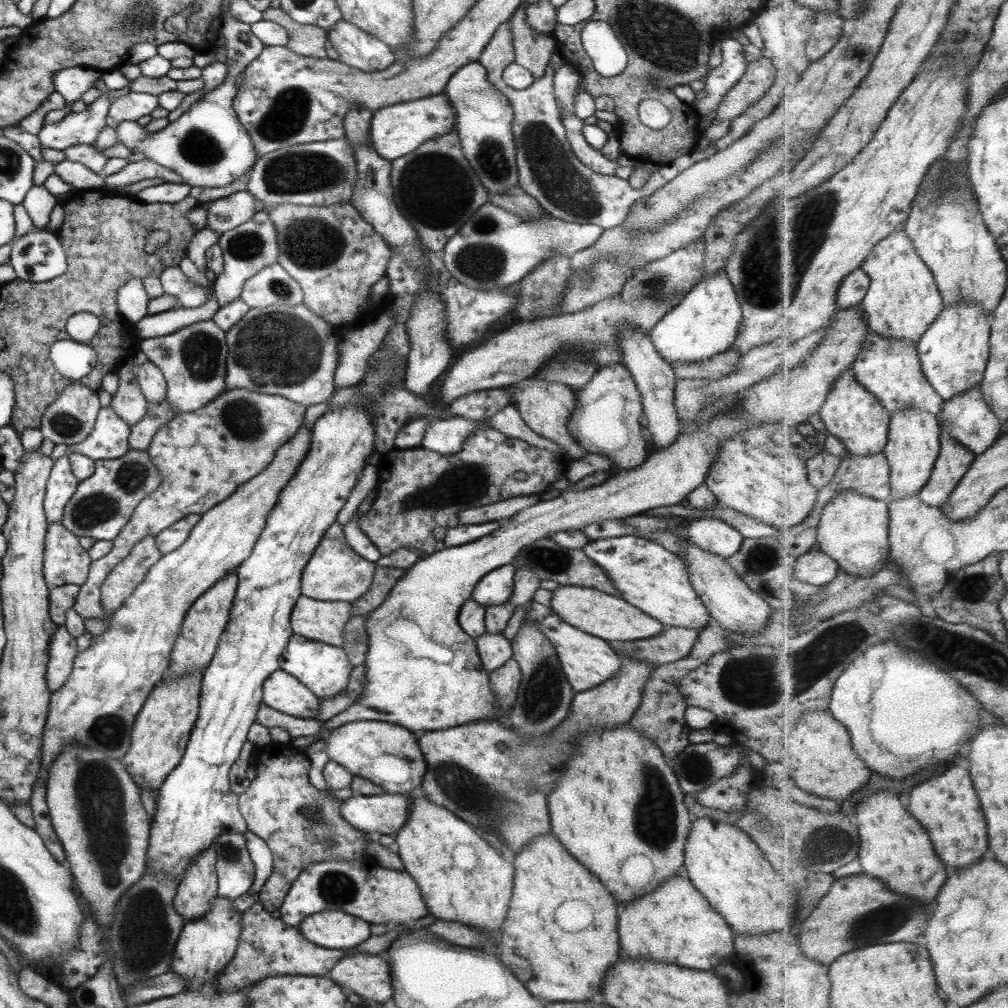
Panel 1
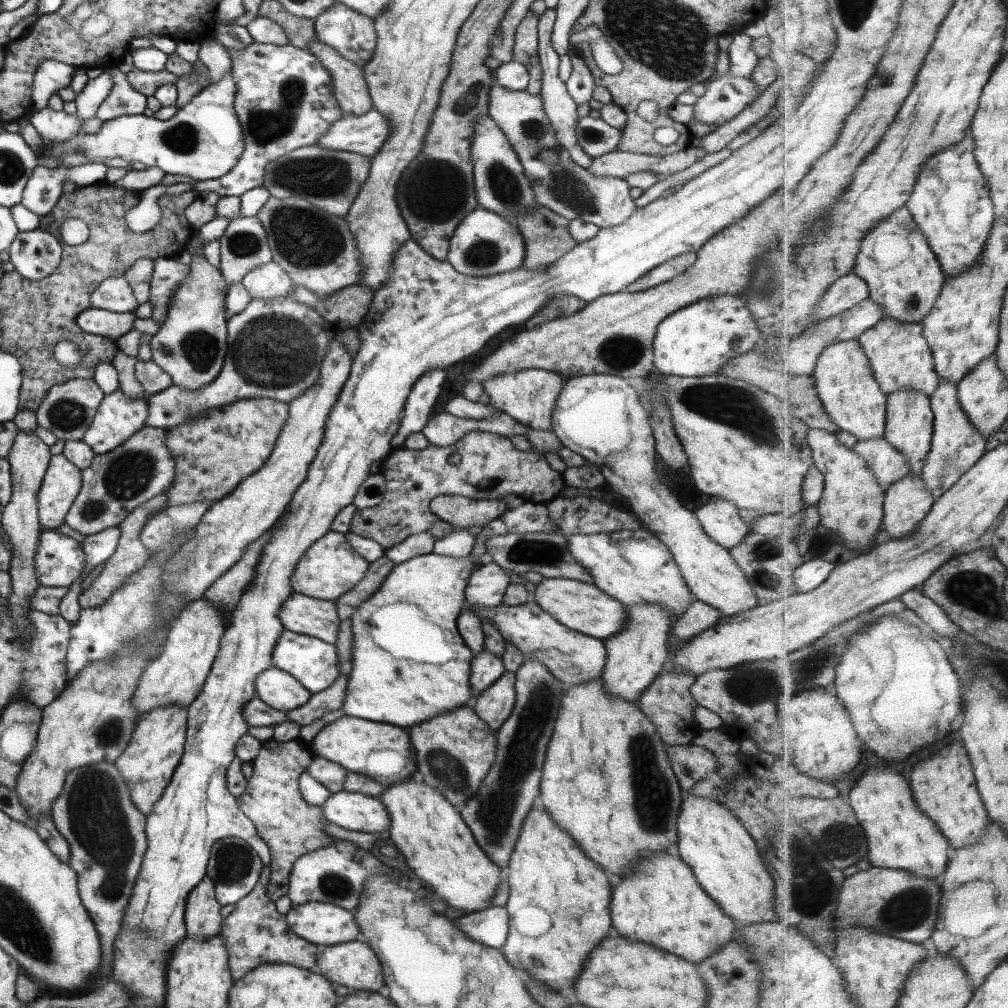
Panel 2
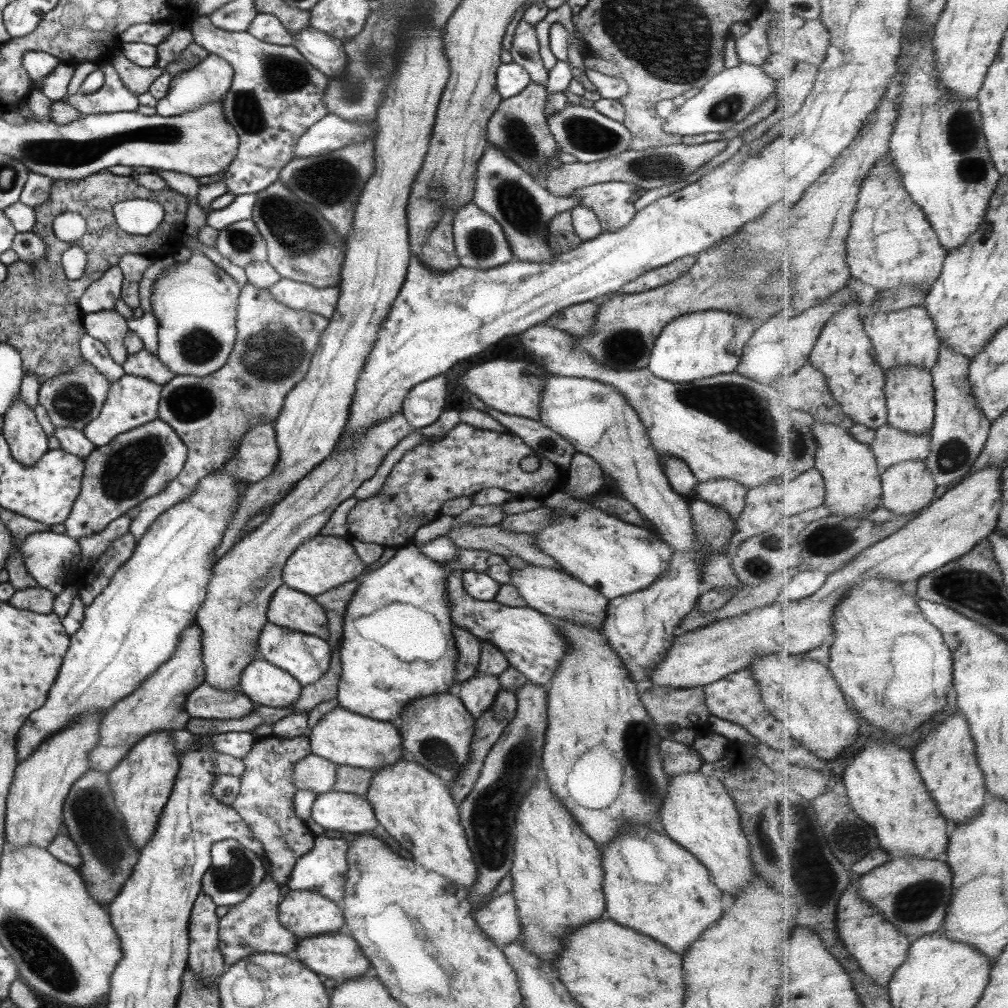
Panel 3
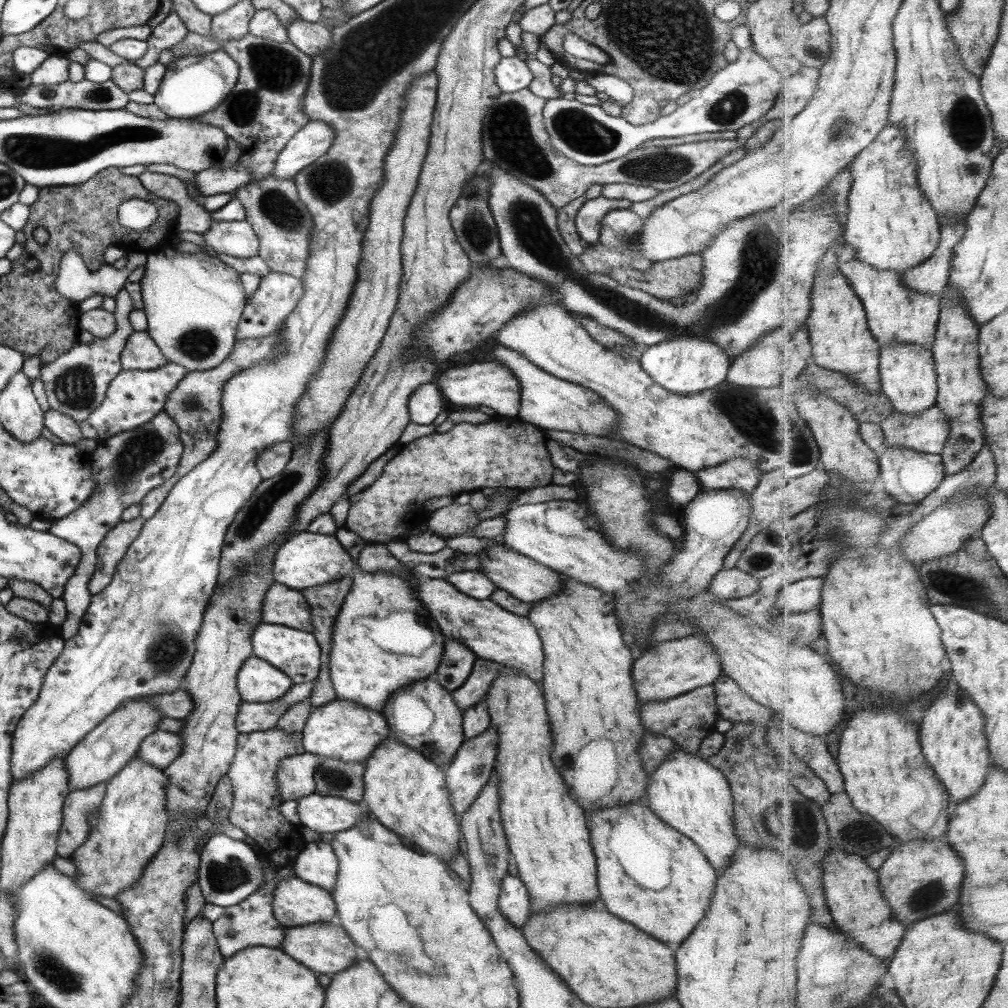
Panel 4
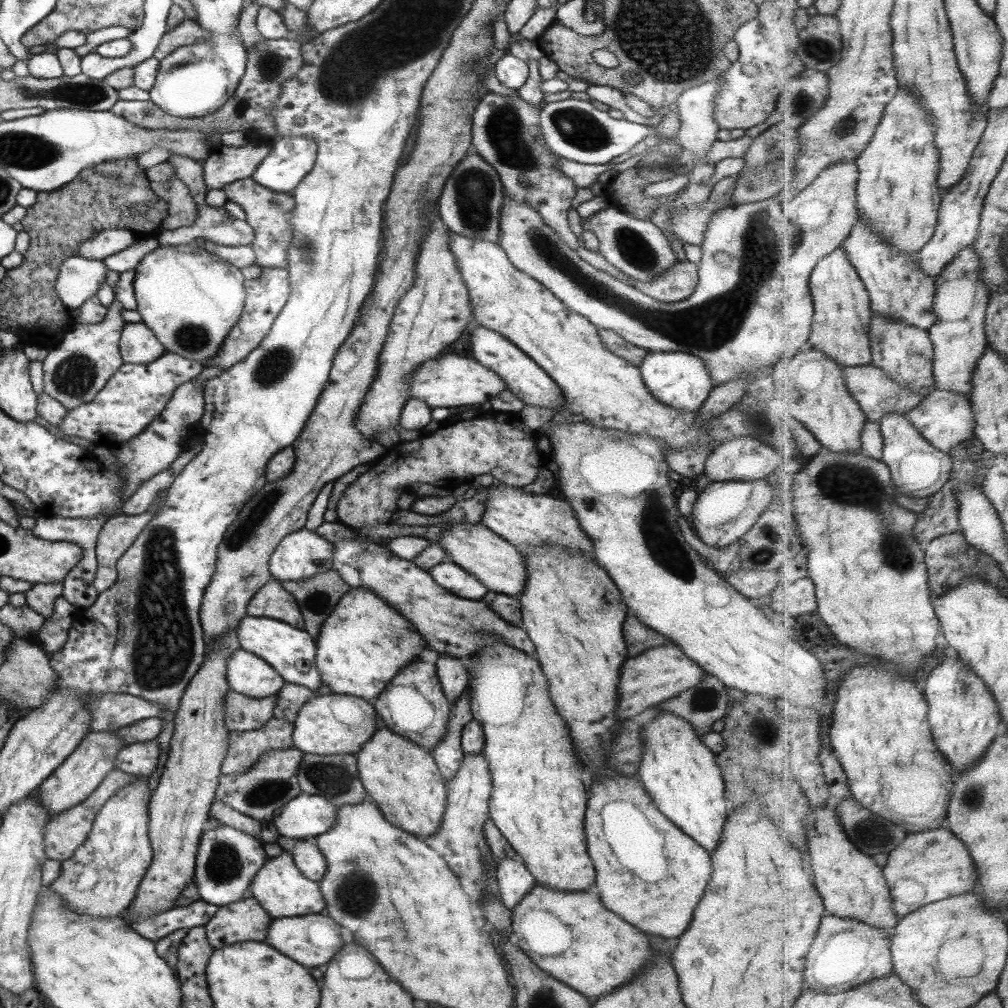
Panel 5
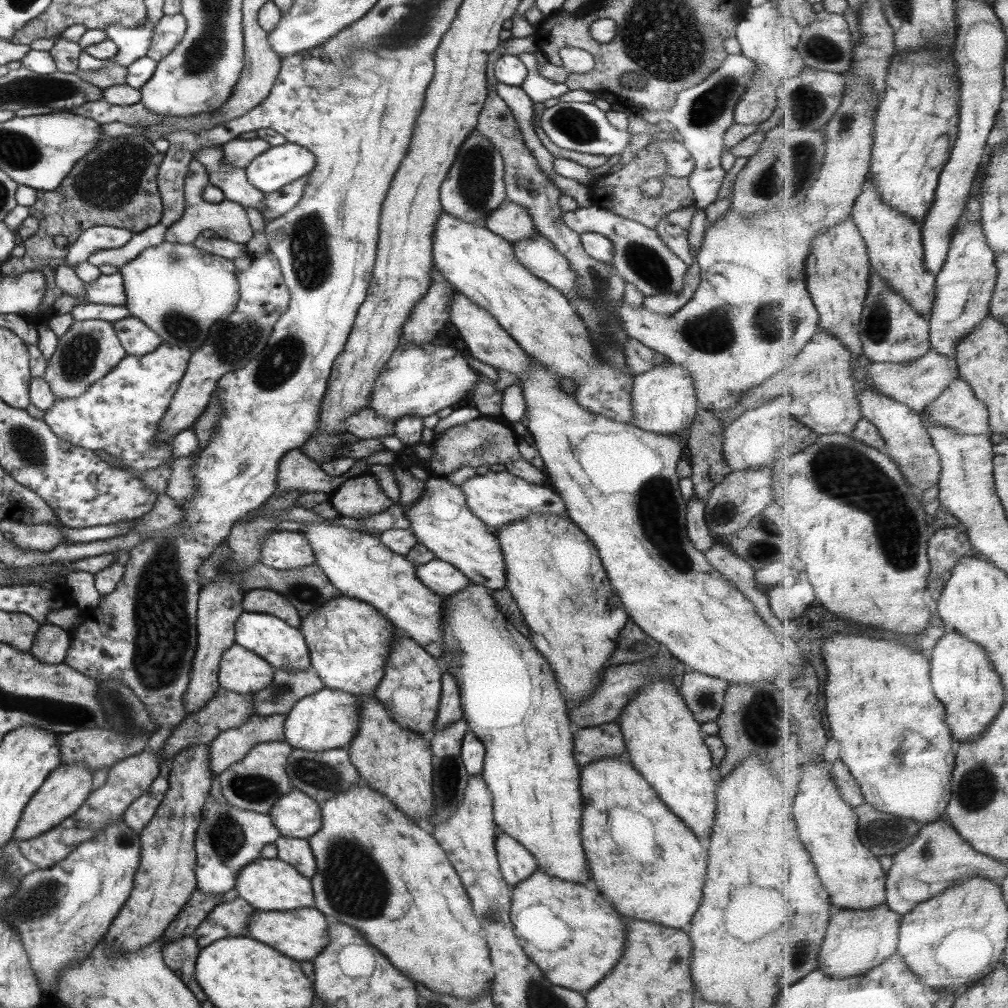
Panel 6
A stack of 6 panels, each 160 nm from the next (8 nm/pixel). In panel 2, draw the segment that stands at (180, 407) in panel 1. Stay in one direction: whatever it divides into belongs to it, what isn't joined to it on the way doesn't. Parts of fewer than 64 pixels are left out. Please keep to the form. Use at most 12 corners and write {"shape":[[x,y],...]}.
{"shape":[[187,243],[188,277],[148,340],[150,361],[187,390],[227,352],[220,270]]}

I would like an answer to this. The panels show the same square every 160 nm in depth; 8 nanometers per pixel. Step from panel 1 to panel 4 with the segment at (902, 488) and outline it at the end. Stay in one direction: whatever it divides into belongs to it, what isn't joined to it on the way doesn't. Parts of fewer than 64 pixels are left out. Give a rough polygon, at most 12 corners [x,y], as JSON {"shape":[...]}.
{"shape":[[883,346],[881,391],[894,412],[919,414],[938,399],[931,348]]}

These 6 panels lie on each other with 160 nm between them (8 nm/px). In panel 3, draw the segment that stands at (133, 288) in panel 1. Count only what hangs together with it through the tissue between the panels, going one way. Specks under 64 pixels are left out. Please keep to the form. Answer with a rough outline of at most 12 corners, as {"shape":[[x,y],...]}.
{"shape":[[110,266],[85,288],[82,314],[111,310],[120,298],[123,275]]}

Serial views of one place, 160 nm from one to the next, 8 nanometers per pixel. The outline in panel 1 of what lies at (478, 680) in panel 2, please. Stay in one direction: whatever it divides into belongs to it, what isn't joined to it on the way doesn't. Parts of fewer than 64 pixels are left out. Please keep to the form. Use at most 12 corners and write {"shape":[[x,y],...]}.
{"shape":[[502,634],[474,640],[483,668],[489,672],[512,658]]}

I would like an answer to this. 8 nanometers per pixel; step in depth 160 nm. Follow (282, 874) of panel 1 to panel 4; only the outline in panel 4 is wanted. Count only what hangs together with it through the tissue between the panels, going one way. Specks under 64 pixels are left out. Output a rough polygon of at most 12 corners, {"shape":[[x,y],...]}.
{"shape":[[238,733],[228,821],[275,868],[305,847],[277,772],[302,734]]}

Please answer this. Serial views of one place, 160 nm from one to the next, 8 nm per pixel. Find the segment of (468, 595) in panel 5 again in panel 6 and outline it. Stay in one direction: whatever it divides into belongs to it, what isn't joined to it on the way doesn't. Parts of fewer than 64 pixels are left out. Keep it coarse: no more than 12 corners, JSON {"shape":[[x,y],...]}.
{"shape":[[434,558],[414,567],[415,578],[440,597],[470,584],[461,572]]}

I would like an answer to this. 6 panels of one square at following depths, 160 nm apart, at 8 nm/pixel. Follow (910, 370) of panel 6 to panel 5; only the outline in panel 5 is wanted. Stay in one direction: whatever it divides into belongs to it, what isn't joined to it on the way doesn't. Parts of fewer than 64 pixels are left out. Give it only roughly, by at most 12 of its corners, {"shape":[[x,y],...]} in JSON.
{"shape":[[873,364],[844,367],[869,421],[906,413],[924,398]]}

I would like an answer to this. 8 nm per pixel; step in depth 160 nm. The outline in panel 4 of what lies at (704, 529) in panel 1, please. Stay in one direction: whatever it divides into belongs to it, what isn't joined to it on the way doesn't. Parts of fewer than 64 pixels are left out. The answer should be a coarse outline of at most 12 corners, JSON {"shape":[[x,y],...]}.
{"shape":[[742,456],[694,473],[705,490],[751,494],[761,472]]}

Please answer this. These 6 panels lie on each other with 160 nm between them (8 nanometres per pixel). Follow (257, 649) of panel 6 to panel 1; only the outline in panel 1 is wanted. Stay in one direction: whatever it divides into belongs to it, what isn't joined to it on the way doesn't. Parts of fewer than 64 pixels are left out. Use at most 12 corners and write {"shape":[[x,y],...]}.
{"shape":[[293,633],[278,669],[319,699],[345,690],[342,648]]}

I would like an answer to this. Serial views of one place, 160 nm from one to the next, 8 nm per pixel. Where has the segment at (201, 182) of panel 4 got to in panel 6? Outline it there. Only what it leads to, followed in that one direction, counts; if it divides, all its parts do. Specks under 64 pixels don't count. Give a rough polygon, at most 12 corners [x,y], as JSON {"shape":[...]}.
{"shape":[[236,137],[220,146],[223,165],[245,170],[270,145]]}

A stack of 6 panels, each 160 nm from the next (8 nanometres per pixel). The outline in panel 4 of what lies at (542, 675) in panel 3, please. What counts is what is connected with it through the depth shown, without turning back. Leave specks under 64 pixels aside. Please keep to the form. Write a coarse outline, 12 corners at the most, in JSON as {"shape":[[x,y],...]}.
{"shape":[[413,576],[445,641],[514,668],[542,688],[529,619],[443,579]]}

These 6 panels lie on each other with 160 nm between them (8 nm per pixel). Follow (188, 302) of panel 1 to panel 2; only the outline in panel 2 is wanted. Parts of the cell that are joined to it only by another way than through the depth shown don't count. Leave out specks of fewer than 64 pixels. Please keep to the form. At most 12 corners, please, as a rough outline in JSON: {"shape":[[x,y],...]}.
{"shape":[[175,257],[154,260],[147,302],[165,320],[172,292],[189,266]]}

